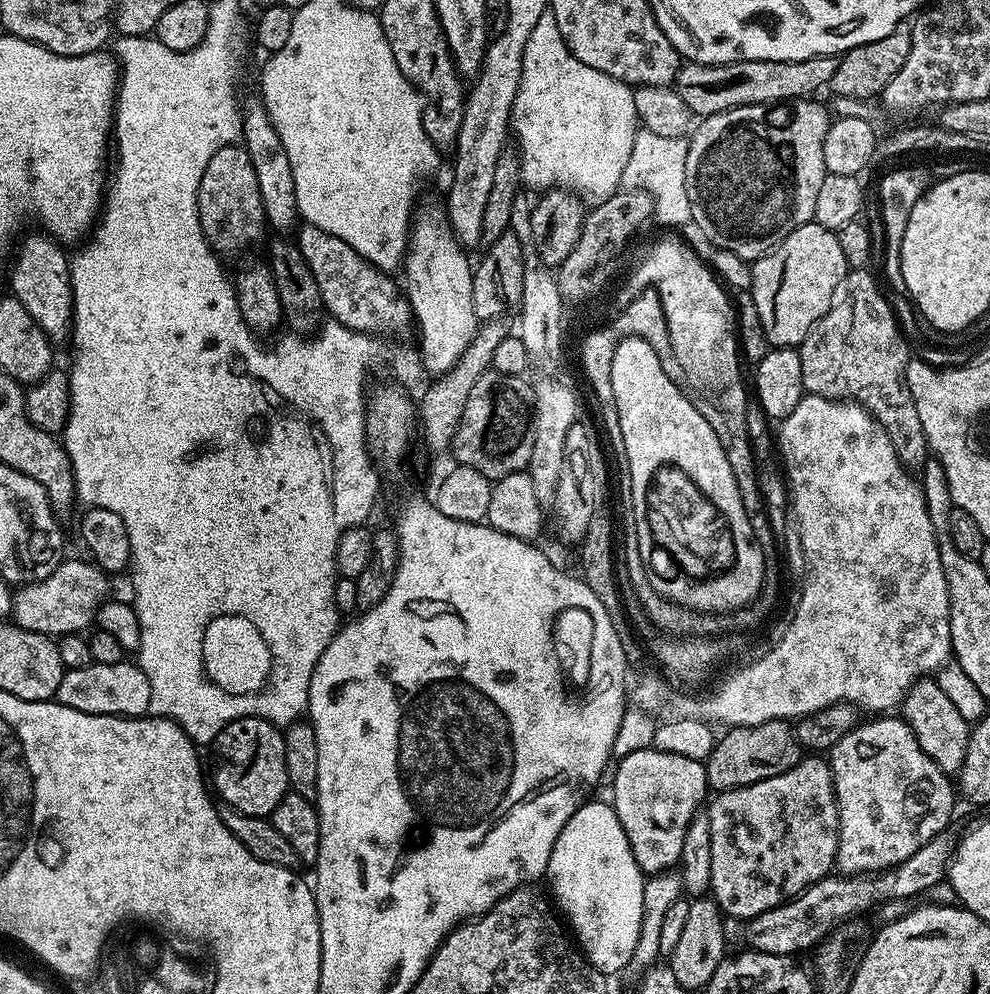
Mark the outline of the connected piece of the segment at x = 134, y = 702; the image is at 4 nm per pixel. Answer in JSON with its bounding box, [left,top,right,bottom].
[55,659,150,718]

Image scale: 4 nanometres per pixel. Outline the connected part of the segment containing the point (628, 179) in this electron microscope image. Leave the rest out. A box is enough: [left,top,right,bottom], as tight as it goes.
[622,127,691,230]

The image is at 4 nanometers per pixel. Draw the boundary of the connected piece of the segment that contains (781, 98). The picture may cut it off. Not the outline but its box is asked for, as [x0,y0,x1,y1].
[674,56,836,118]

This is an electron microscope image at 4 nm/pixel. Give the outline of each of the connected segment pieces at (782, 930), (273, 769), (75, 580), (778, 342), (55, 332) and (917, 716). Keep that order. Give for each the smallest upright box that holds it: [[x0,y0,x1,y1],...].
[[746,834,953,957],[214,718,289,818],[11,558,109,638],[751,222,850,348],[11,236,72,342],[902,678,972,778]]

